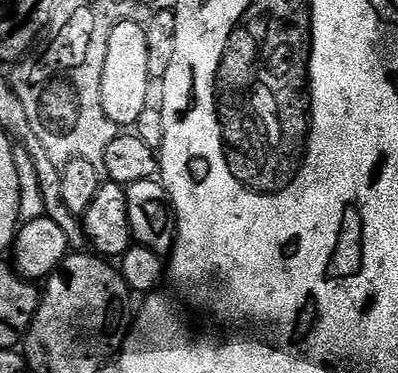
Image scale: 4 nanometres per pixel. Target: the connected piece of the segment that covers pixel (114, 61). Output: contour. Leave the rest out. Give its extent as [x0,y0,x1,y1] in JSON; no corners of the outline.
[101,19,153,128]

